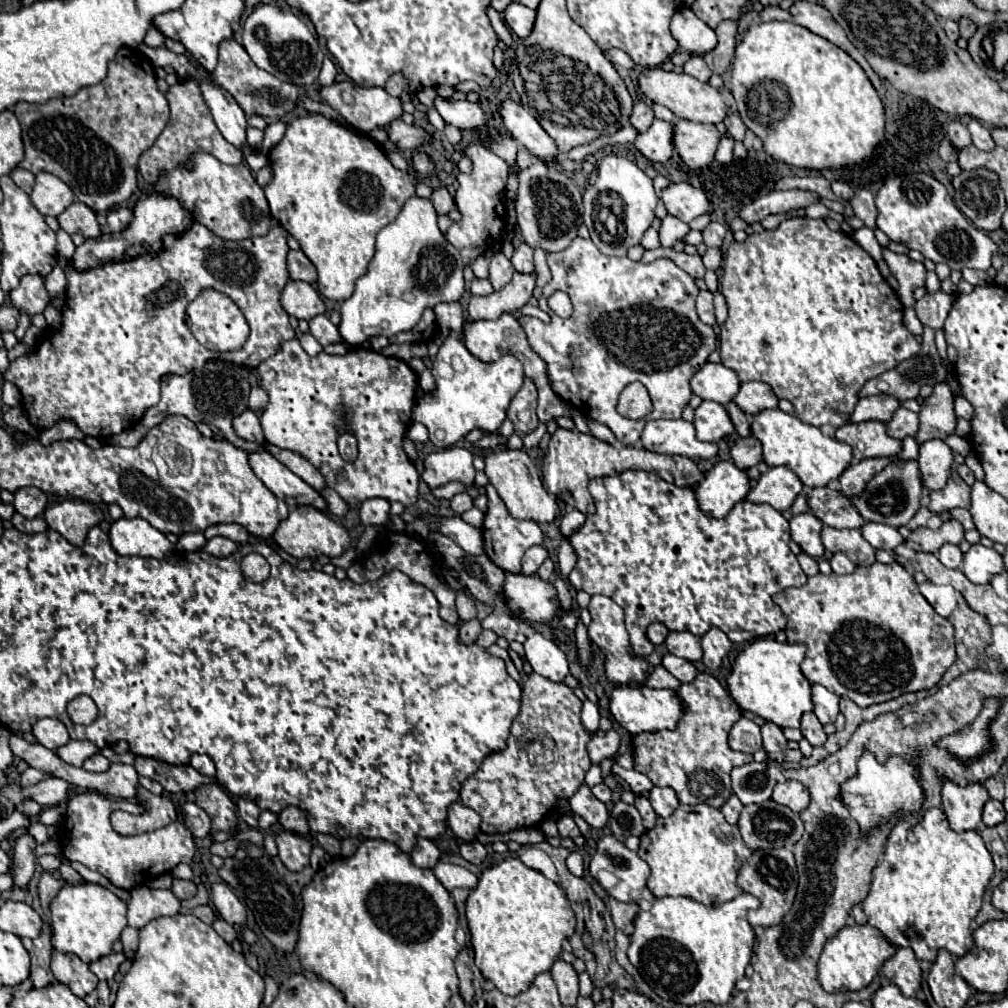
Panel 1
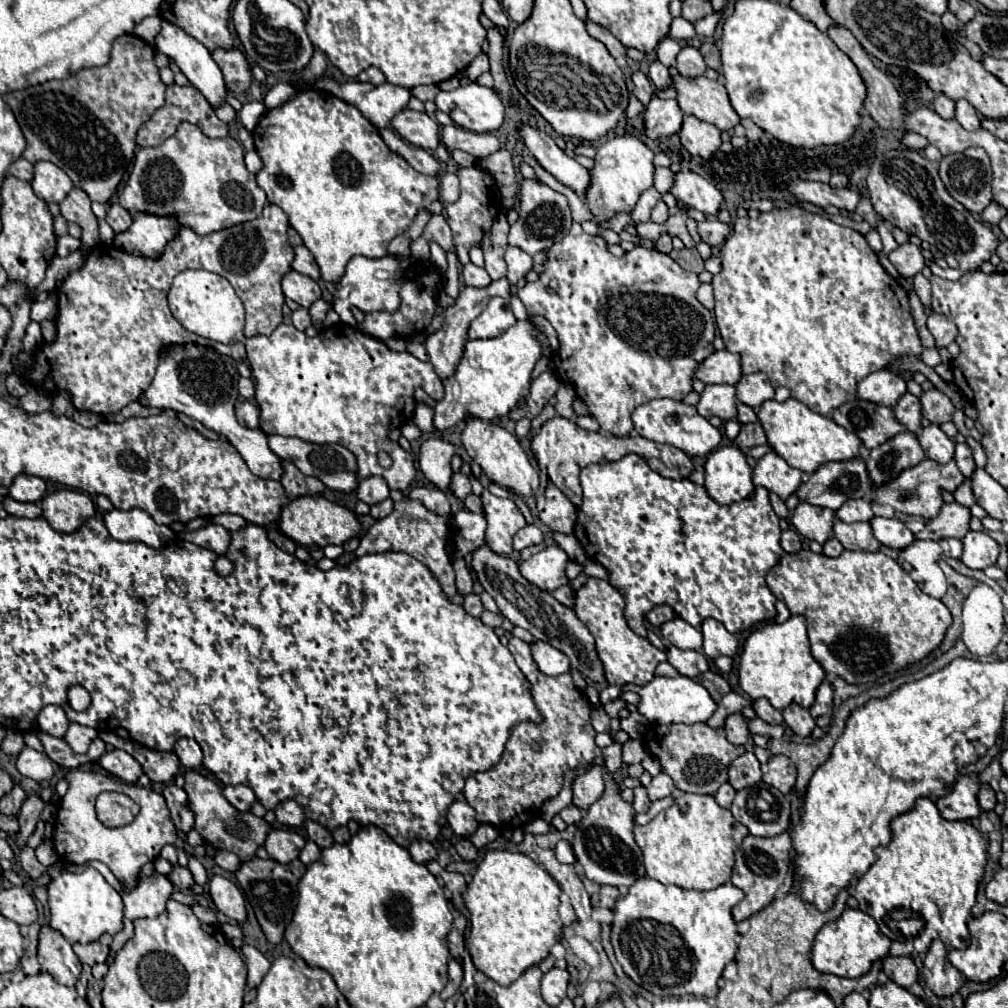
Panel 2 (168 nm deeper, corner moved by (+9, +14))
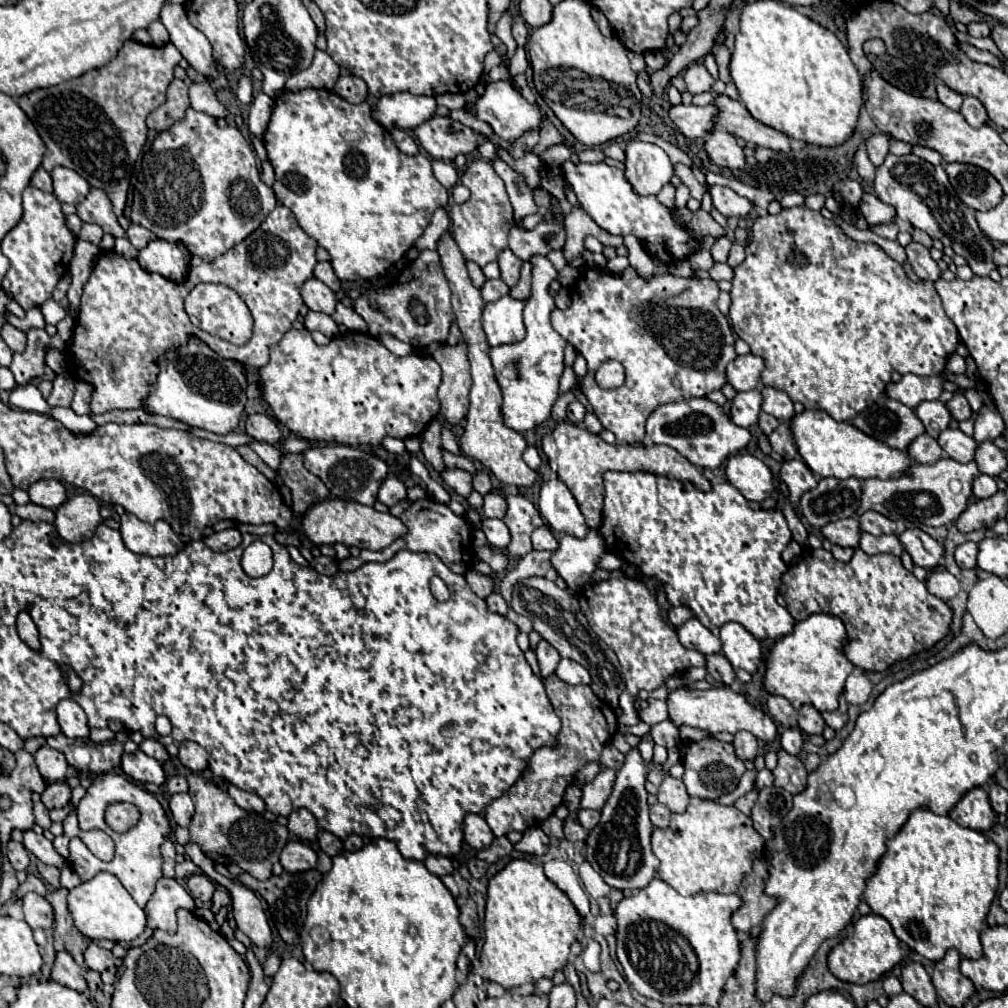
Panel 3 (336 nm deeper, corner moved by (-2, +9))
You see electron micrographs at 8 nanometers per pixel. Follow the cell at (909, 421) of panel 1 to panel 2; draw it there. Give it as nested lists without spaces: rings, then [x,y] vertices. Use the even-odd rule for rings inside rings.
[[[905,393],[905,395],[899,399],[899,403],[895,405],[893,411],[895,411],[897,421],[901,421],[911,433],[917,433],[917,431],[919,431],[921,419],[923,419],[919,397],[915,397],[915,395],[911,395],[911,393]]]

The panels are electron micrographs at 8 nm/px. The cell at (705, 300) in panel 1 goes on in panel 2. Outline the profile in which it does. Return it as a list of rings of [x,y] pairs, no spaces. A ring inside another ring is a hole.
[[[703,283],[699,287],[699,291],[697,291],[697,299],[711,311],[713,309],[713,303],[715,303],[715,299],[713,299],[713,287],[707,285],[707,283]]]

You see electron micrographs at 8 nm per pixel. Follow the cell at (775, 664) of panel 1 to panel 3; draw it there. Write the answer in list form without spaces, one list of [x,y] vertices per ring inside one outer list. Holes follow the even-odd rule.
[[[812,614],[806,620],[800,620],[794,624],[794,632],[780,638],[766,660],[766,674],[764,674],[764,688],[770,694],[784,696],[794,708],[800,708],[802,704],[812,704],[818,712],[836,710],[838,708],[838,694],[844,690],[844,682],[854,670],[854,666],[846,660],[842,654],[842,644],[846,642],[846,628],[840,618],[828,616],[828,614]]]

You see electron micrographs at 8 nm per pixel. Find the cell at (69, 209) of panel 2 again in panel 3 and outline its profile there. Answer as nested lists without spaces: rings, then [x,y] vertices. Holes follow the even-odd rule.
[[[92,188],[90,194],[84,198],[84,202],[80,202],[76,206],[76,214],[80,216],[82,222],[98,224],[104,230],[104,234],[112,234],[114,238],[126,236],[125,230],[112,212],[112,204],[110,204],[108,196],[102,190]]]

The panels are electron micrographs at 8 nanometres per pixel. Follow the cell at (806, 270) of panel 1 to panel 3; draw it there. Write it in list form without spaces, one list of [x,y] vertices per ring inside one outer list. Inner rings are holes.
[[[796,206],[796,208],[788,208],[782,210],[776,216],[764,216],[764,218],[756,218],[752,224],[752,236],[746,244],[746,260],[734,268],[734,280],[732,280],[732,290],[730,290],[730,320],[732,320],[732,328],[738,334],[738,338],[742,338],[752,354],[764,358],[764,372],[762,372],[762,382],[766,386],[774,386],[778,390],[784,390],[794,402],[802,402],[804,408],[812,408],[812,410],[824,410],[828,412],[832,418],[836,418],[838,422],[848,422],[852,420],[856,414],[860,414],[866,406],[870,406],[872,402],[876,402],[876,398],[884,392],[884,386],[890,382],[890,374],[896,370],[900,374],[916,374],[916,376],[938,376],[950,354],[954,354],[958,342],[960,342],[960,334],[954,326],[952,320],[948,320],[944,308],[942,308],[942,300],[934,290],[932,282],[914,282],[906,276],[904,268],[892,260],[878,244],[872,242],[856,242],[852,238],[848,238],[836,224],[834,220],[824,218],[820,212],[814,212],[806,206]]]

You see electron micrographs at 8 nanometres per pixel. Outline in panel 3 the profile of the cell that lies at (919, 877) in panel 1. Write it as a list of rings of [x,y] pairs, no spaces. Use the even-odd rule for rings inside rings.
[[[928,808],[914,810],[886,846],[886,854],[880,858],[874,874],[866,880],[864,900],[872,912],[886,918],[904,944],[932,962],[942,960],[950,948],[956,948],[964,958],[980,958],[980,930],[998,890],[998,846],[982,832],[964,828],[950,816],[934,814]]]

